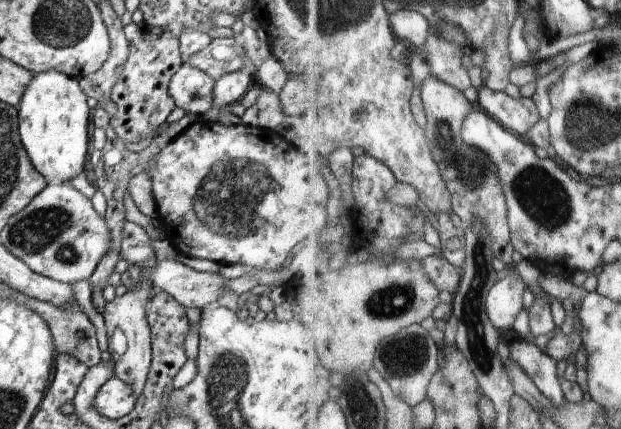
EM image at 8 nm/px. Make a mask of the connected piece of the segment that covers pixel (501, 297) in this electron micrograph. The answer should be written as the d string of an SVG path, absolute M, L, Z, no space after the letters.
M521 274L507 275L489 293L487 308L492 321L503 331L516 325L519 315L525 310L527 282Z

